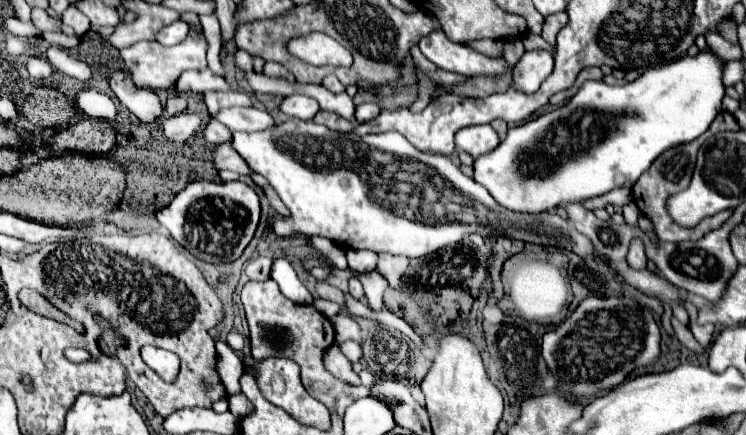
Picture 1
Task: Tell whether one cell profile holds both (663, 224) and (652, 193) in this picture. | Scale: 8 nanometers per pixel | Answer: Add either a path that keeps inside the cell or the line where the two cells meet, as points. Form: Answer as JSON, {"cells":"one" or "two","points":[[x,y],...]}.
{"cells":"one","points":[[654,209]]}

